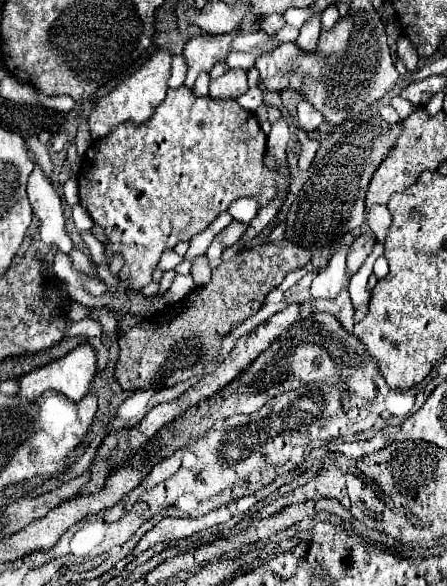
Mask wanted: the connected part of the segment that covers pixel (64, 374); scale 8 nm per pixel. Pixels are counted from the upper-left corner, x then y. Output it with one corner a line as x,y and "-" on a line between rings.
83,343
83,345
77,345
73,351
69,351
65,357
61,357
57,361
51,361
51,363
39,367
39,369
33,369
31,373
21,375
17,379
17,385
19,385
17,395
21,399
33,401
33,399
41,397
43,391
53,389
57,393
67,395
73,401
79,401
79,399
83,399
91,391
91,381
95,377
95,371
97,371
97,353
95,353
95,349
91,345

